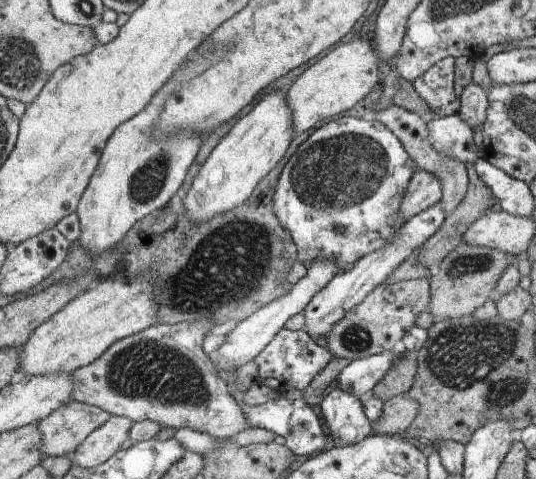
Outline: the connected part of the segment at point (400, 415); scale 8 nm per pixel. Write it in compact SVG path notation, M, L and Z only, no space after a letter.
M393 396L384 403L383 413L374 421L373 432L403 435L419 411L421 406L410 396Z

